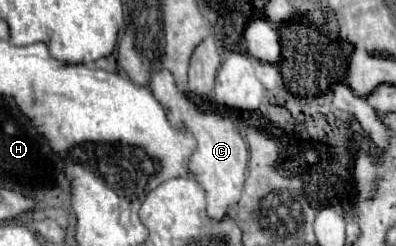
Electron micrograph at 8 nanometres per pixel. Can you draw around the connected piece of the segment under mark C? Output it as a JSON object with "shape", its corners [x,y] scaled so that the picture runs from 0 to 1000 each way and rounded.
{"shape":[[[419,272],[379,289],[379,354],[384,354],[384,378],[394,378],[394,402],[409,427],[424,427],[434,492],[465,492],[475,508],[475,524],[490,541],[500,598],[495,598],[495,622],[480,638],[475,679],[485,687],[485,703],[495,711],[495,728],[505,736],[505,752],[520,776],[525,874],[535,890],[566,882],[576,866],[576,850],[591,825],[601,825],[606,776],[616,752],[616,720],[621,720],[616,703],[621,703],[621,671],[626,671],[626,606],[621,606],[616,565],[606,557],[606,541],[581,476],[566,476],[561,459],[505,451],[495,435],[495,419],[475,394],[475,378],[449,354],[449,337],[439,329],[439,305]]]}

